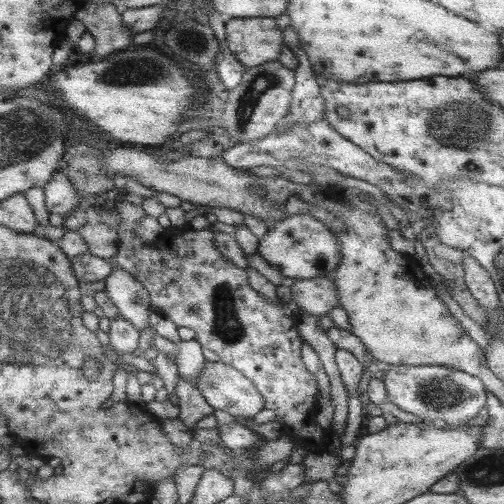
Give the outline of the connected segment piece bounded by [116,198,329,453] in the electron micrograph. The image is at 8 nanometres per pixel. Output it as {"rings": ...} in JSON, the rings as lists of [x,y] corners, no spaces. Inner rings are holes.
{"rings":[[[122,198],[116,207],[122,219],[119,228],[122,243],[117,257],[118,265],[131,272],[149,288],[154,310],[170,317],[179,327],[186,326],[196,330],[200,346],[212,350],[224,364],[245,374],[262,395],[265,408],[274,410],[276,415],[284,419],[283,434],[288,434],[308,451],[328,452],[328,432],[315,421],[320,399],[319,386],[315,376],[301,359],[301,346],[304,342],[296,328],[296,318],[284,315],[282,307],[270,302],[250,286],[244,268],[236,267],[224,254],[220,254],[212,230],[199,227],[193,233],[188,233],[183,229],[171,229],[168,240],[160,239],[159,243],[147,243],[137,233],[135,226],[136,220],[146,216],[146,210]]]}

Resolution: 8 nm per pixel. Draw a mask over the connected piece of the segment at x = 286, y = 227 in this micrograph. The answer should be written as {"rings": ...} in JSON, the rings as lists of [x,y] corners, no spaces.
{"rings":[[[295,214],[268,224],[267,233],[259,239],[257,252],[284,277],[298,279],[329,276],[340,263],[337,236],[311,214]]]}

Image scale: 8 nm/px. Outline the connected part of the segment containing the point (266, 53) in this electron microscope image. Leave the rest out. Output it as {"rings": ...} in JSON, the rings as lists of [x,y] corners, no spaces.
{"rings":[[[226,18],[226,44],[236,60],[252,68],[268,61],[278,61],[285,46],[275,18]]]}

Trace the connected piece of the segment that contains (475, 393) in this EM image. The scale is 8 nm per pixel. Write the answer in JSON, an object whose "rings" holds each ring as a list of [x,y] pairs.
{"rings":[[[394,365],[392,369],[386,371],[381,378],[387,390],[387,400],[396,404],[402,410],[420,417],[427,424],[444,424],[450,427],[457,427],[465,424],[478,412],[487,406],[487,396],[484,390],[483,381],[477,376],[472,376],[467,372],[448,369],[444,365]]]}

